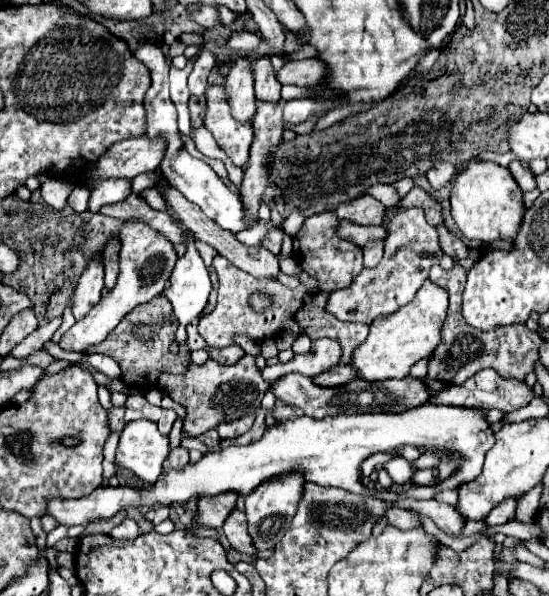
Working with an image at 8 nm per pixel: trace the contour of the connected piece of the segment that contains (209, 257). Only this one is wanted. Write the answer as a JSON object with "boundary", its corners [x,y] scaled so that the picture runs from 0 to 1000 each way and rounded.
{"boundary":[[[361,404],[361,408],[357,408],[357,418],[361,418],[364,431],[368,431],[372,441],[375,441],[375,448],[379,448],[379,455],[383,455],[390,428],[393,428],[397,421],[393,421],[390,414],[383,414],[383,411],[375,411],[375,408],[368,408],[368,404]]]}

